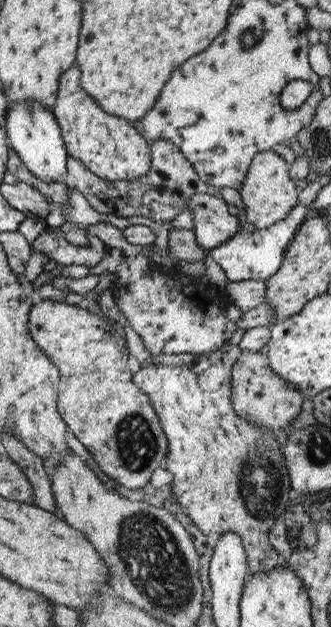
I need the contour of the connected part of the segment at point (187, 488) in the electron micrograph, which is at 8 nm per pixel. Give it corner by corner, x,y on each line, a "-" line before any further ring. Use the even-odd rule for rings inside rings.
227,342
211,353
197,353
197,360
185,366
155,363
139,366
131,378
135,386
151,400
167,439
168,448
161,465
171,474
171,496
201,534
237,534
248,557
249,574
257,574
269,572
279,563
271,544
267,543
267,532
277,517
283,514
293,494
283,451
276,445
273,432
245,422
235,414
231,404
229,375
239,353
237,345

